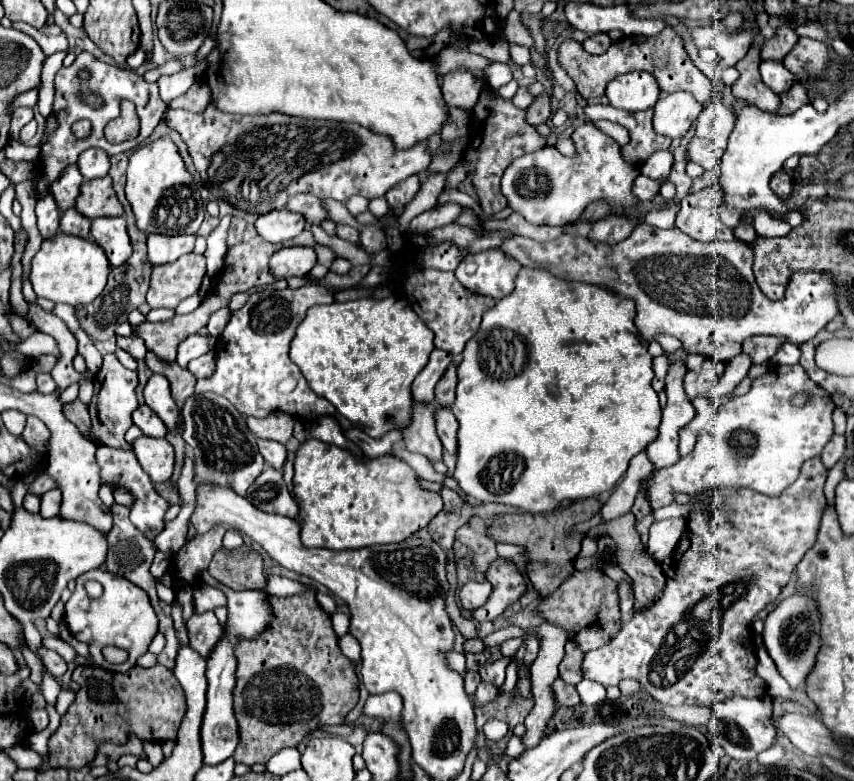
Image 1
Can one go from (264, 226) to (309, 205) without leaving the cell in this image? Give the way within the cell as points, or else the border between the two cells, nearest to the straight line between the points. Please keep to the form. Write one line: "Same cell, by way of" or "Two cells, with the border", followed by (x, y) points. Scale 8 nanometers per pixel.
Two cells, with the border (285, 207), (286, 210), (289, 210), (290, 212), (297, 212), (298, 214), (304, 216), (308, 226)

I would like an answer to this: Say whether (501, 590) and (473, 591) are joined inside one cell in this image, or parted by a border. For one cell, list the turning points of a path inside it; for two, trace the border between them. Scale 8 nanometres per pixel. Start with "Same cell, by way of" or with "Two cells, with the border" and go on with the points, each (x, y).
Two cells, with the border (472, 613), (479, 610), (484, 604), (486, 604), (488, 598), (490, 597), (491, 584), (487, 581)

